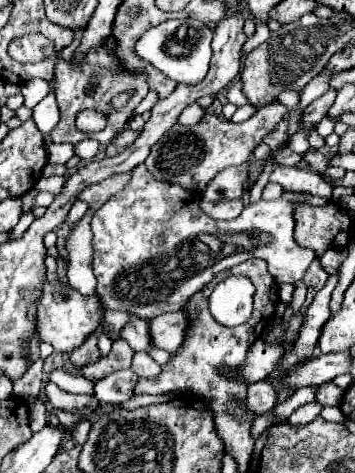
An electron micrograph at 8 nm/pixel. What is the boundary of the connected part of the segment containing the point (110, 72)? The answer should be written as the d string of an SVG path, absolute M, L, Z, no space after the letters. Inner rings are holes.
M107 38L101 42L101 46L97 46L93 52L87 54L85 62L81 64L73 64L73 62L65 62L57 56L55 60L55 76L57 76L57 84L55 84L55 96L57 96L57 104L59 104L59 112L61 112L61 120L57 124L57 128L51 132L51 138L53 142L71 142L76 145L77 142L81 142L86 138L92 138L101 142L101 144L109 144L127 124L133 108L147 96L149 92L149 86L145 84L145 78L141 76L131 76L131 74L123 74L117 66L117 58L113 56L113 40ZM117 92L133 92L133 96L129 98L127 106L121 108L121 110L113 110L111 108L111 100L113 96L117 95ZM87 108L93 108L101 114L107 116L107 126L105 130L101 132L93 132L93 134L87 134L87 132L79 132L77 126L75 126L75 116L77 112L81 110L87 110Z

